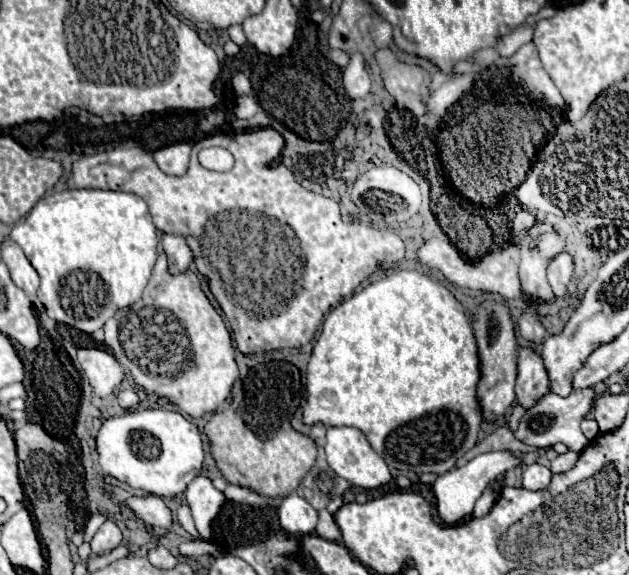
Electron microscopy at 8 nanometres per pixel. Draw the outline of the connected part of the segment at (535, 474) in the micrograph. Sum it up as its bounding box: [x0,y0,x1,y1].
[521,464,551,490]

